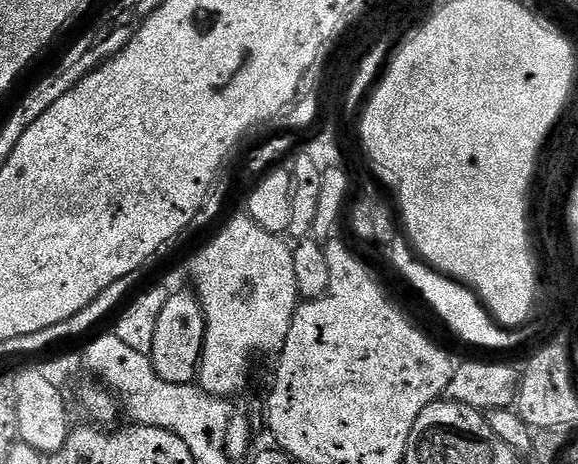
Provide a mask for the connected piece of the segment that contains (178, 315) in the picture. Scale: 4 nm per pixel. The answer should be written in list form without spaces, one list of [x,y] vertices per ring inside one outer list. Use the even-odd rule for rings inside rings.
[[[172,293],[171,298],[161,311],[157,319],[157,330],[153,337],[153,346],[150,352],[153,368],[161,380],[169,384],[189,385],[196,381],[199,372],[199,363],[204,361],[203,346],[207,337],[207,321],[203,309],[194,293]]]

